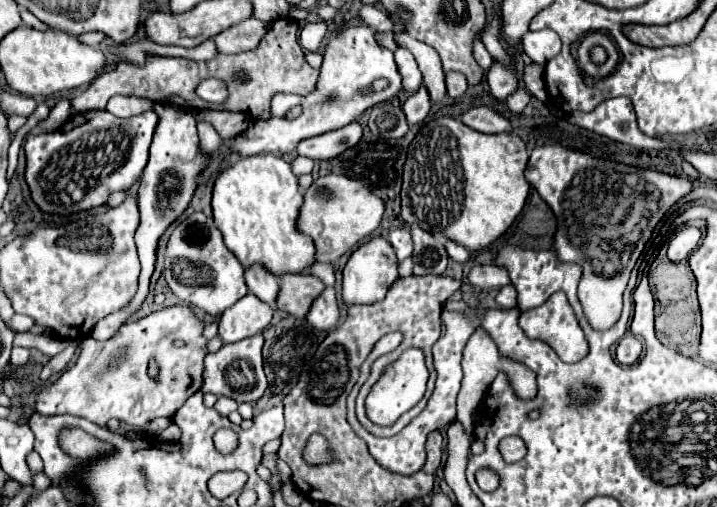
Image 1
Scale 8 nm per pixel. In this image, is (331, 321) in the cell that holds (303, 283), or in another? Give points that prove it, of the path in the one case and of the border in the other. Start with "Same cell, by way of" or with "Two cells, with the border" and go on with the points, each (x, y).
Two cells, with the border (306, 319), (307, 314), (309, 313), (311, 306), (313, 305), (313, 302), (325, 291), (326, 287)

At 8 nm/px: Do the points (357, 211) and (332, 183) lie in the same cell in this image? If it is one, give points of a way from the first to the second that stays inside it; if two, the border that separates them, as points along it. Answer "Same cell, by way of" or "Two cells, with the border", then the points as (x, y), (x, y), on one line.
Same cell, by way of (346, 196)

